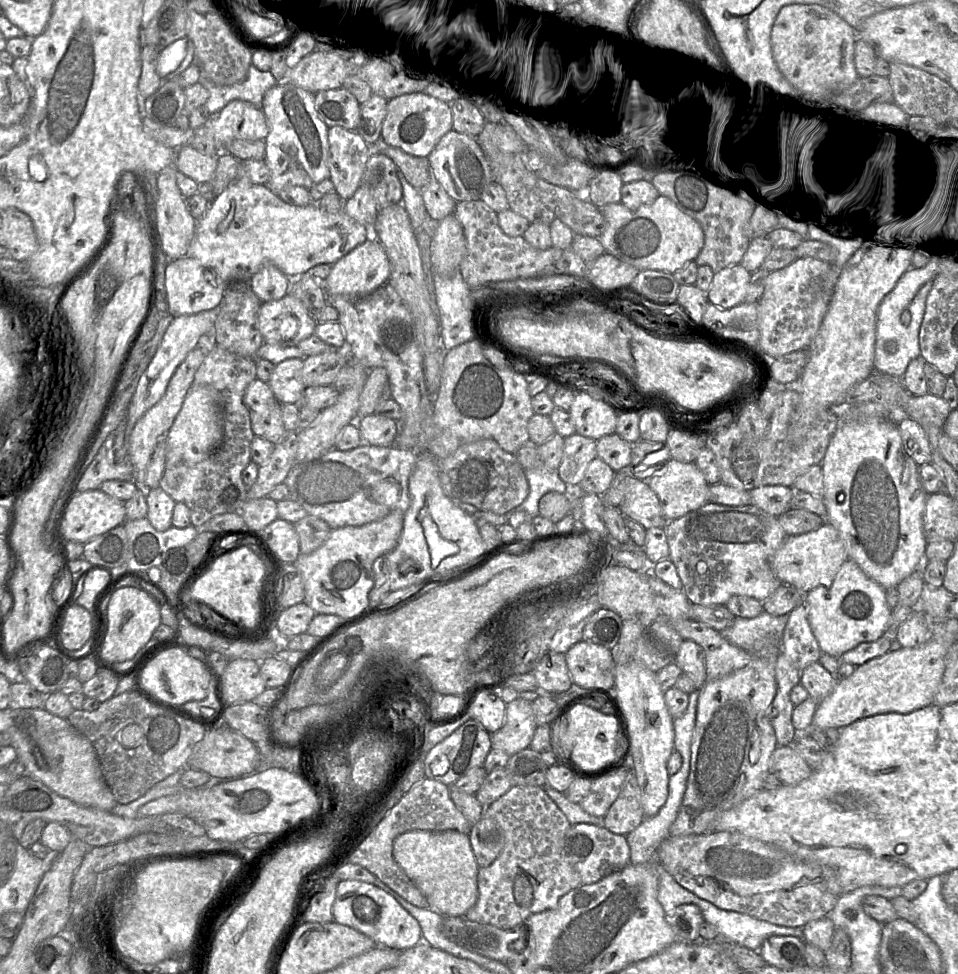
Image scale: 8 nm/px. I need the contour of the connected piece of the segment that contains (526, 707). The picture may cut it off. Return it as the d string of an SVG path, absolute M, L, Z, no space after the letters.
M519 697L506 705L504 725L491 734L492 748L511 756L530 746L536 728L532 702Z

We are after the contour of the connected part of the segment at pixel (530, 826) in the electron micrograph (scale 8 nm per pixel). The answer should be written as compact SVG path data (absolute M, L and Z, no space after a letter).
M512 786L508 792L487 807L484 815L493 818L500 826L505 846L490 866L479 868L478 900L466 913L469 920L502 929L512 929L533 914L556 908L562 896L582 885L579 873L564 853L564 839L572 825L547 795L544 787Z

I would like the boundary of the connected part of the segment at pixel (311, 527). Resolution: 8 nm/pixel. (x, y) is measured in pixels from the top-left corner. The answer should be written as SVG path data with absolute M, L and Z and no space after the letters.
M309 514L293 525L302 554L310 554L321 547L332 530L324 520Z

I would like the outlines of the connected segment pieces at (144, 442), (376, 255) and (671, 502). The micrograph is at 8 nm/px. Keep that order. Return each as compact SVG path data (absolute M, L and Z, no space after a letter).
M198 345L190 351L172 376L164 396L139 419L132 429L129 436L129 456L135 467L138 487L146 489L159 487L166 469L166 442L169 431L193 385L195 373L206 356L206 348Z
M367 240L343 256L333 266L324 280L325 290L334 295L363 297L386 284L391 277L391 264L379 240Z
M671 458L648 480L648 484L657 495L668 521L678 519L709 501L710 485L695 463Z

